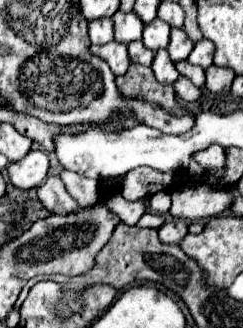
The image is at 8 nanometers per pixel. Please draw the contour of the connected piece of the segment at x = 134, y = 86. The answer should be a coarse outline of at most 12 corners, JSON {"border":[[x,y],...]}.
{"border":[[130,65],[116,77],[124,99],[160,105],[170,115],[192,115],[176,101],[172,85],[154,79],[150,67]]}

